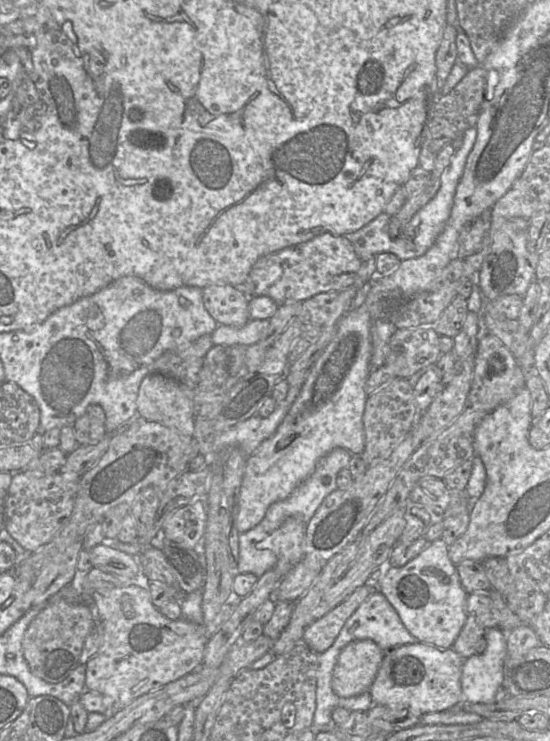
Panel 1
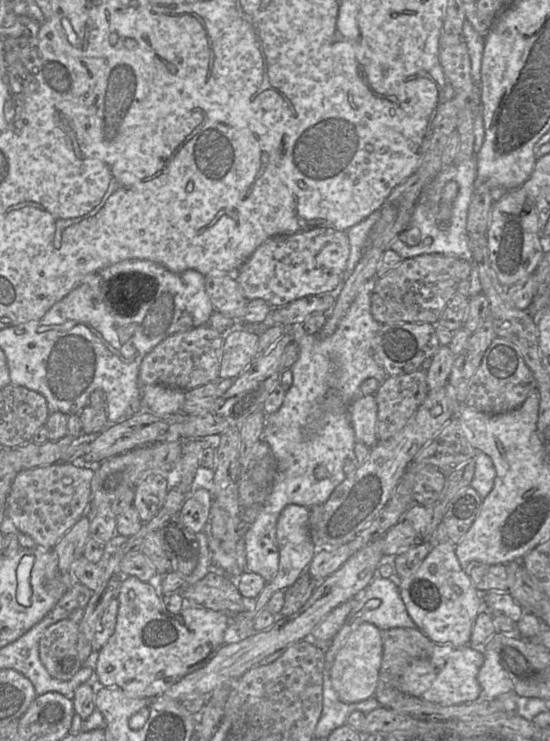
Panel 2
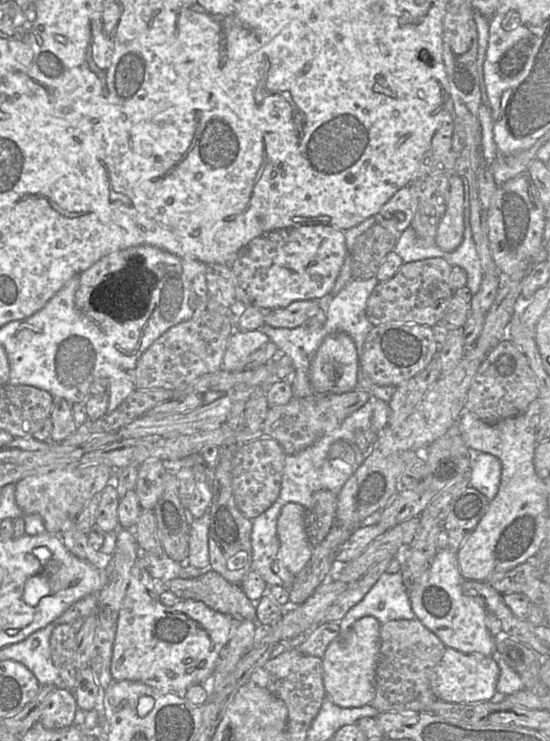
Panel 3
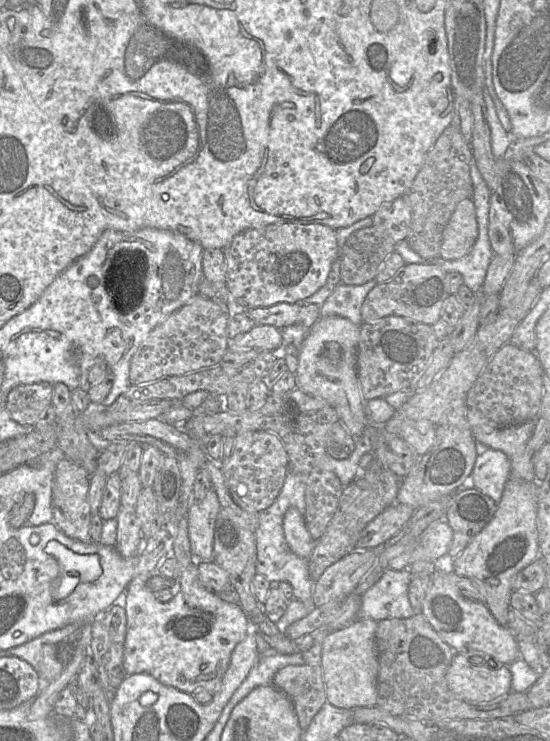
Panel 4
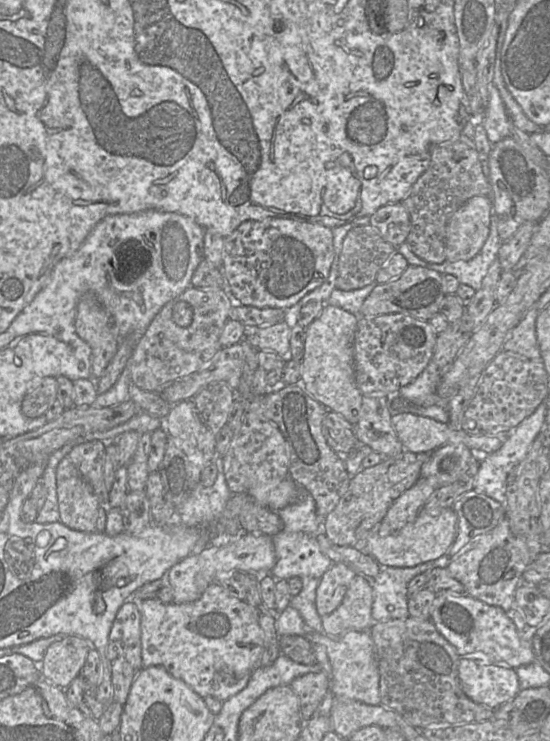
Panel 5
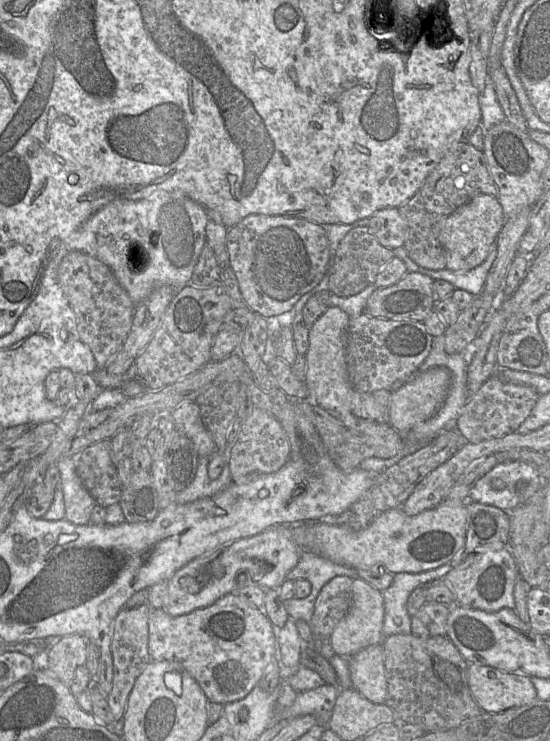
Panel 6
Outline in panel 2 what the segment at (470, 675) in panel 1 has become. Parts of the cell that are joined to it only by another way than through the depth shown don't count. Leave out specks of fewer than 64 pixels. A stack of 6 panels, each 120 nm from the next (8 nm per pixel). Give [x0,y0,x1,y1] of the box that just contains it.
[477,649,513,700]

